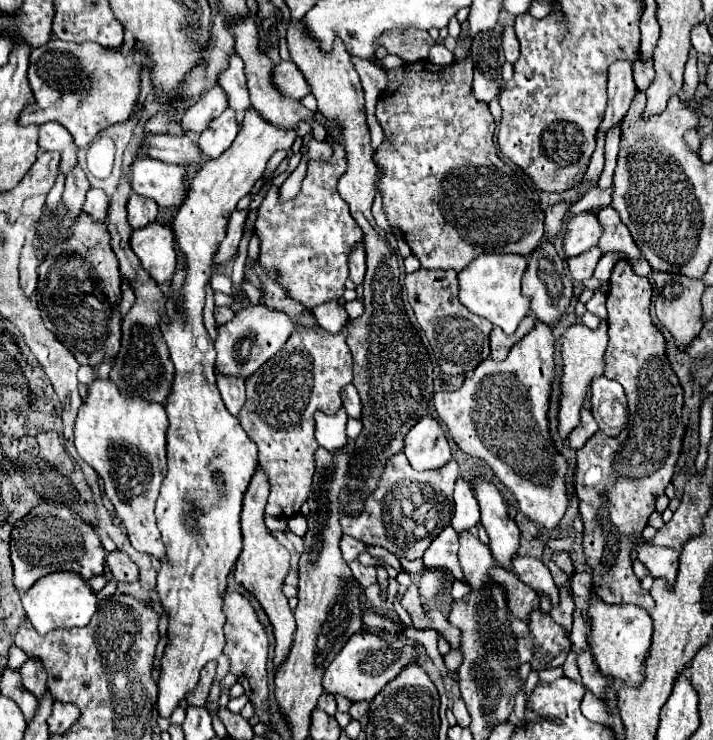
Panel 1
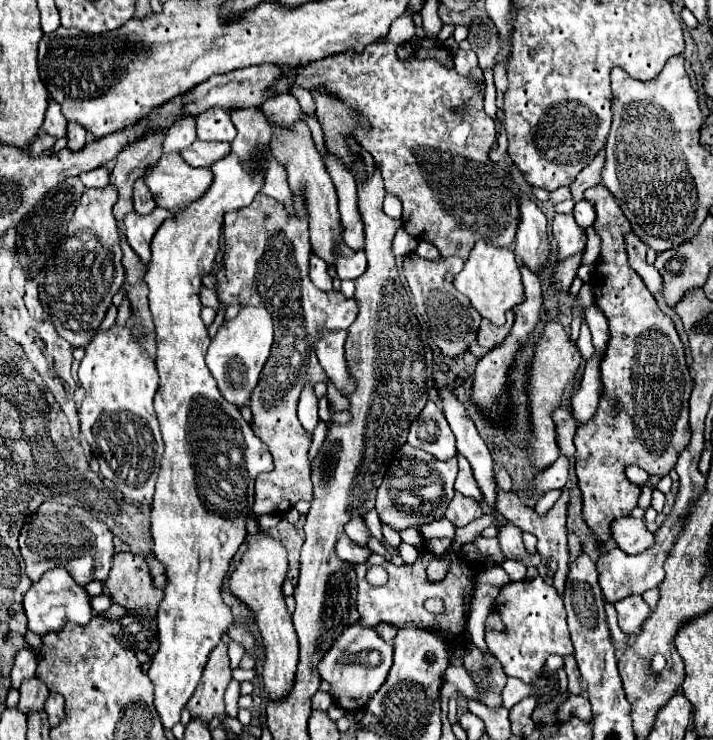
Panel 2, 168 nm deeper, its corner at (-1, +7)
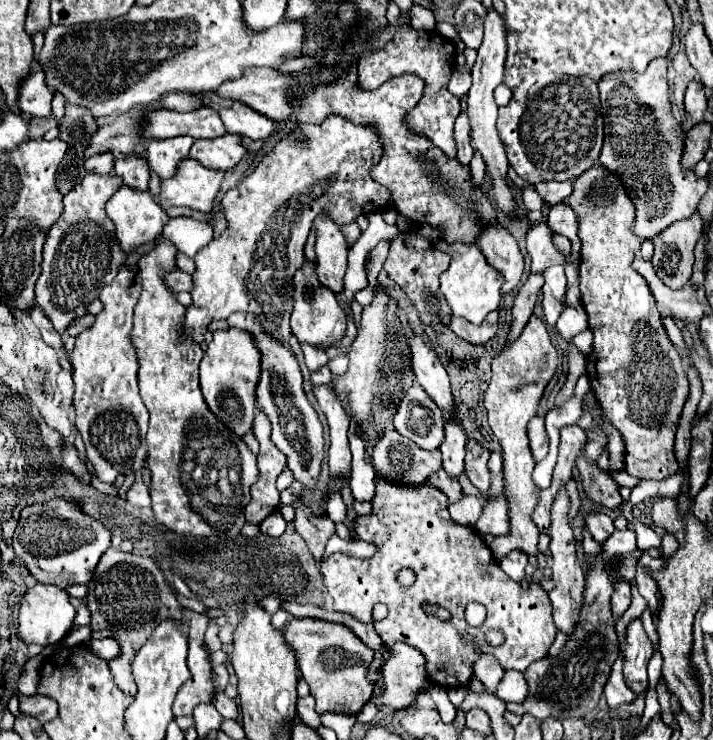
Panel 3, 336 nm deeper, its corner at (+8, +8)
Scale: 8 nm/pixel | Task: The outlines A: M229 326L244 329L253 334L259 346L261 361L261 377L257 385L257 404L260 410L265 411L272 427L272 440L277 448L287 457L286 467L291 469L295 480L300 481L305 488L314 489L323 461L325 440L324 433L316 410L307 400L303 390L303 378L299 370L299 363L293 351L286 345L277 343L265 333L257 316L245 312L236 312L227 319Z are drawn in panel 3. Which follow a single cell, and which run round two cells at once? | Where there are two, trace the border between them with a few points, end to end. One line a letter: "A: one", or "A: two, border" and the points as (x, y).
A: one

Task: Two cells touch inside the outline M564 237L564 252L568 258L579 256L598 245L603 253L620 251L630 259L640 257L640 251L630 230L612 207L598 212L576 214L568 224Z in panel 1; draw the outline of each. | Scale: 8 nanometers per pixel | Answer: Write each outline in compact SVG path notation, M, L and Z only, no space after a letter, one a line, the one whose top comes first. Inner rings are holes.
M606 207L600 209L597 213L602 224L602 235L601 239L598 240L598 248L601 248L603 253L620 251L622 254L629 256L630 259L639 258L639 248L633 241L629 228L618 216L617 210Z
M597 212L576 214L568 224L564 237L564 252L568 258L579 256L598 245L602 235L602 224Z

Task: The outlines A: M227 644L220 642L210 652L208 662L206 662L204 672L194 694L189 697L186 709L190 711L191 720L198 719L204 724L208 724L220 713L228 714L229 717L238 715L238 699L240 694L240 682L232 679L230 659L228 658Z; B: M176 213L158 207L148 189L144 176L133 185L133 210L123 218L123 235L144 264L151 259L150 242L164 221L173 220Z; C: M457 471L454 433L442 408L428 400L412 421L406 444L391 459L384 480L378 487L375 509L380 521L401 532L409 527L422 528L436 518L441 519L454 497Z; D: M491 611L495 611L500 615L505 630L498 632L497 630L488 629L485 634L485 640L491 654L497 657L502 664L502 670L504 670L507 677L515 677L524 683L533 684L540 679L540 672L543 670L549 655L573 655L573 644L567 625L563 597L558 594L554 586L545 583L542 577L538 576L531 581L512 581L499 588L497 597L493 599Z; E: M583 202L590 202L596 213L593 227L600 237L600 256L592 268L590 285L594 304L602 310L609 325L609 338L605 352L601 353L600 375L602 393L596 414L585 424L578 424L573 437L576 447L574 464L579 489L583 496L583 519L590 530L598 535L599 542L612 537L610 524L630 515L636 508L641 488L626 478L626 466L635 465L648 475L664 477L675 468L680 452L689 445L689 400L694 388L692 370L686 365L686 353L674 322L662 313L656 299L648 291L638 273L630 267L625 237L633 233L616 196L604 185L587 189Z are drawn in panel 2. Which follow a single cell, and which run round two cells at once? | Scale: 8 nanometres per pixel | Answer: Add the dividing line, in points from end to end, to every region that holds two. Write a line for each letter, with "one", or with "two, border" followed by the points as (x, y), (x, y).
A: two, border (232, 679), (227, 684), (223, 695), (225, 712)
B: two, border (157, 206), (146, 214), (135, 212), (133, 209)
C: two, border (406, 442), (425, 449), (440, 459), (456, 456)
D: one
E: one

